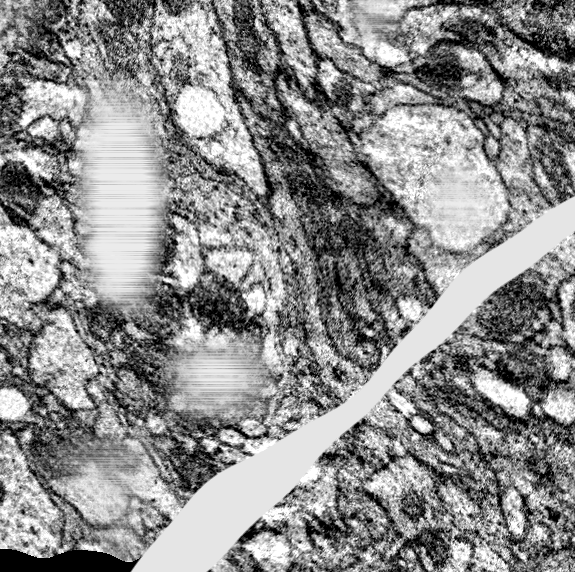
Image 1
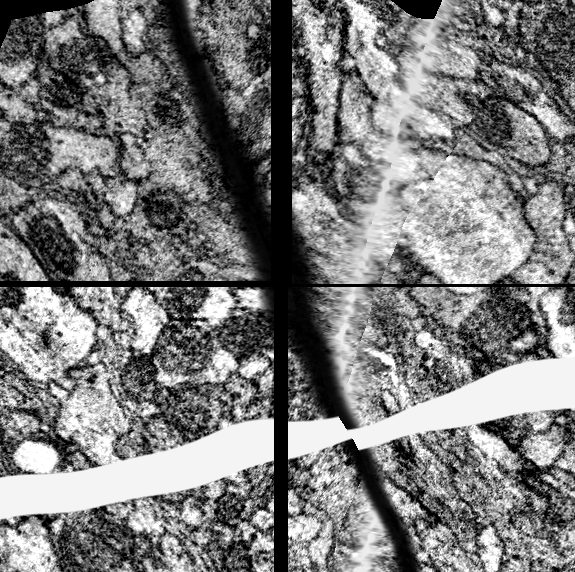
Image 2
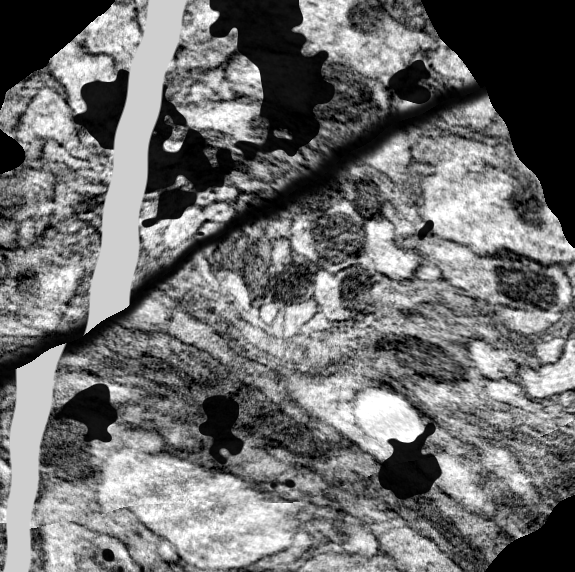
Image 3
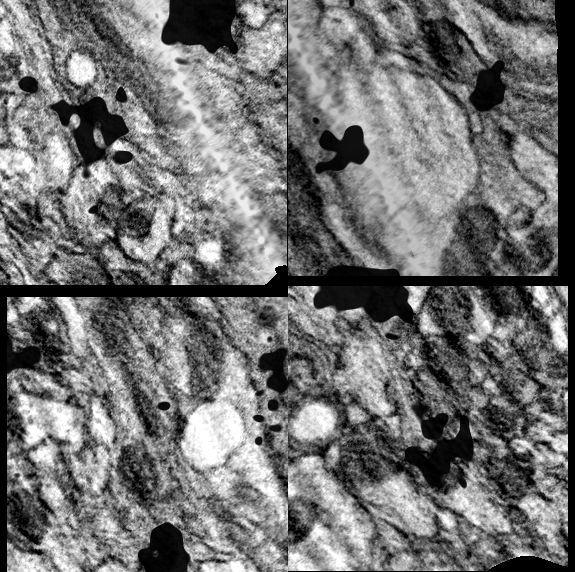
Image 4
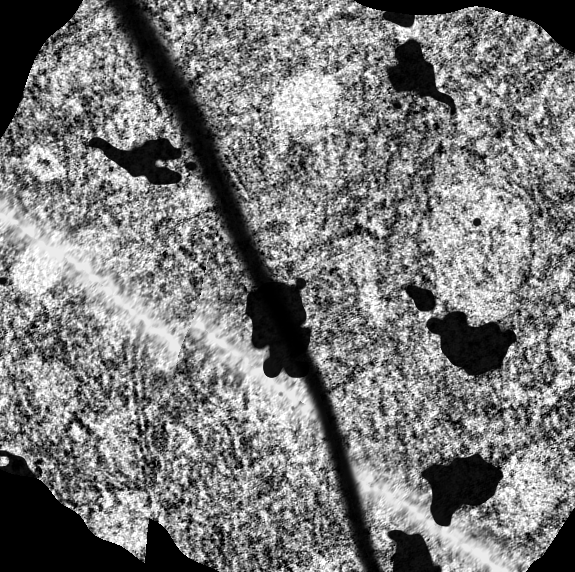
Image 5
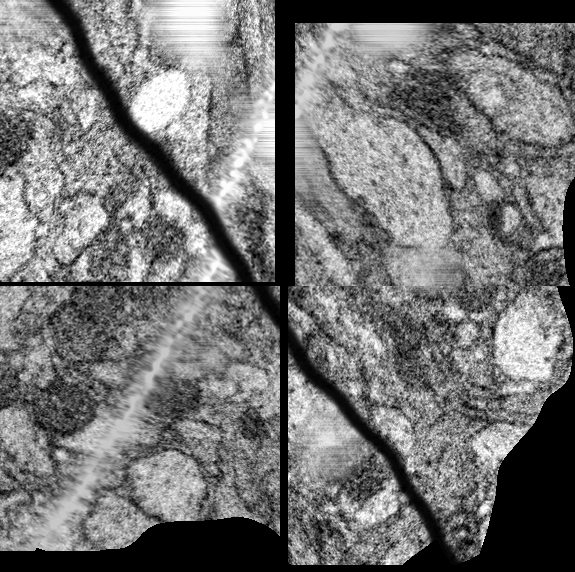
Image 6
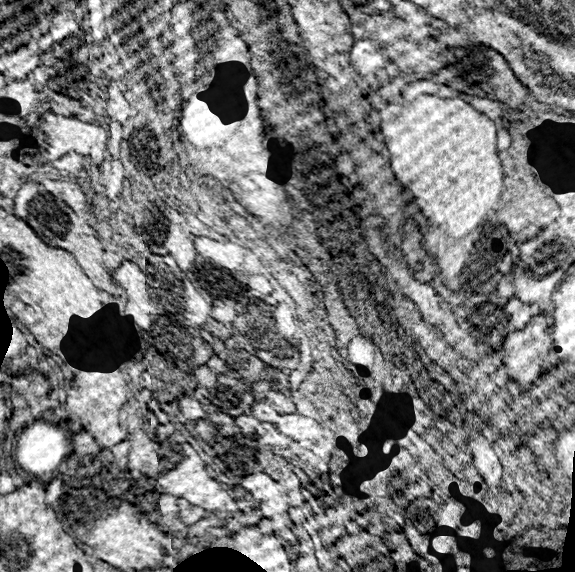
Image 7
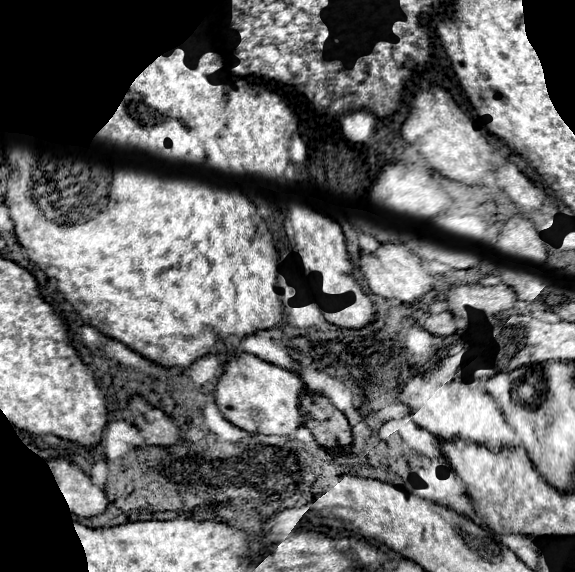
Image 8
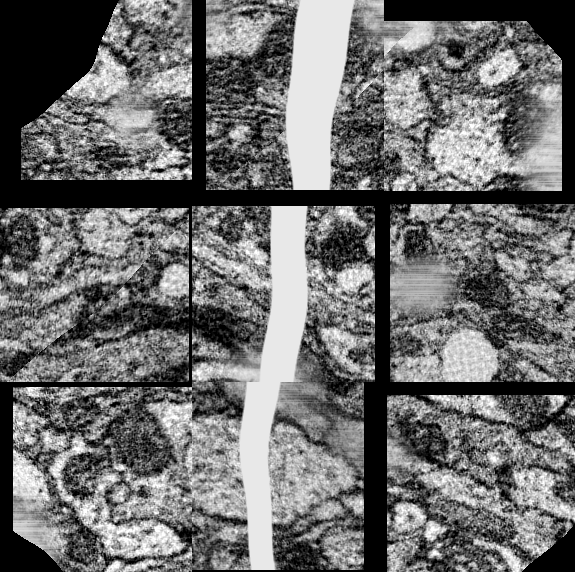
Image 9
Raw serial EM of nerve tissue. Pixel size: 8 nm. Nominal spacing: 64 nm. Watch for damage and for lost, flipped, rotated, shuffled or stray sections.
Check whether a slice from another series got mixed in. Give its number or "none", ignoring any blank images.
8

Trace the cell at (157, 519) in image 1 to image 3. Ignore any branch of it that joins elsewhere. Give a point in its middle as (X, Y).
(198, 92)

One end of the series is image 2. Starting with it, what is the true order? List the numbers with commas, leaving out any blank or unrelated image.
2, 1, 3, 7, 4, 9, 5, 6

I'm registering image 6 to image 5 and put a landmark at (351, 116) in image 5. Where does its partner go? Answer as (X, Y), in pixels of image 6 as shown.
(205, 94)

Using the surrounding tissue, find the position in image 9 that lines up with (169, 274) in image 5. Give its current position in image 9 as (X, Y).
(377, 143)

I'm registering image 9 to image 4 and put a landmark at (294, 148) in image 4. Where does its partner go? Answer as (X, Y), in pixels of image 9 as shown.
(346, 396)

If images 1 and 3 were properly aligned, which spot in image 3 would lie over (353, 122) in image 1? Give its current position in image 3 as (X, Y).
(312, 505)

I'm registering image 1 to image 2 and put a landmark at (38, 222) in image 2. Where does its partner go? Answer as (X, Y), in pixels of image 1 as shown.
(5, 168)

